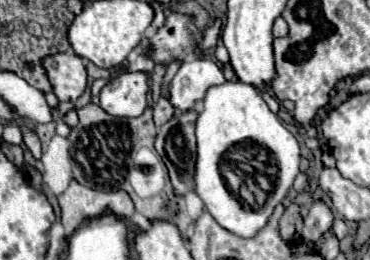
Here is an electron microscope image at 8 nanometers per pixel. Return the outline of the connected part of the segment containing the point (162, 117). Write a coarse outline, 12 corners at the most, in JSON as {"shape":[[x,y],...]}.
{"shape":[[169,99],[153,105],[155,125],[167,123],[173,117],[173,105]]}

